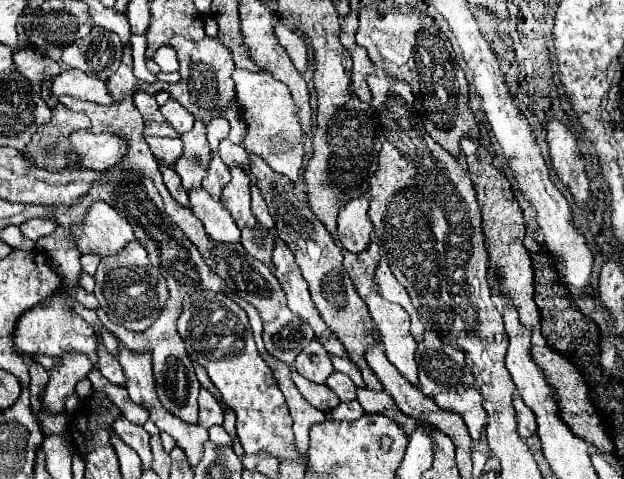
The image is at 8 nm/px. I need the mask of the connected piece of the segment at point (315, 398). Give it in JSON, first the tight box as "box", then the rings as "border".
{"box":[293,371,339,411],"border":[[[293,371],[293,381],[299,389],[299,393],[317,409],[321,411],[329,411],[329,409],[335,409],[339,405],[339,399],[337,395],[327,387],[327,385],[317,385],[317,383],[311,383],[309,379],[301,377],[297,371]]]}

